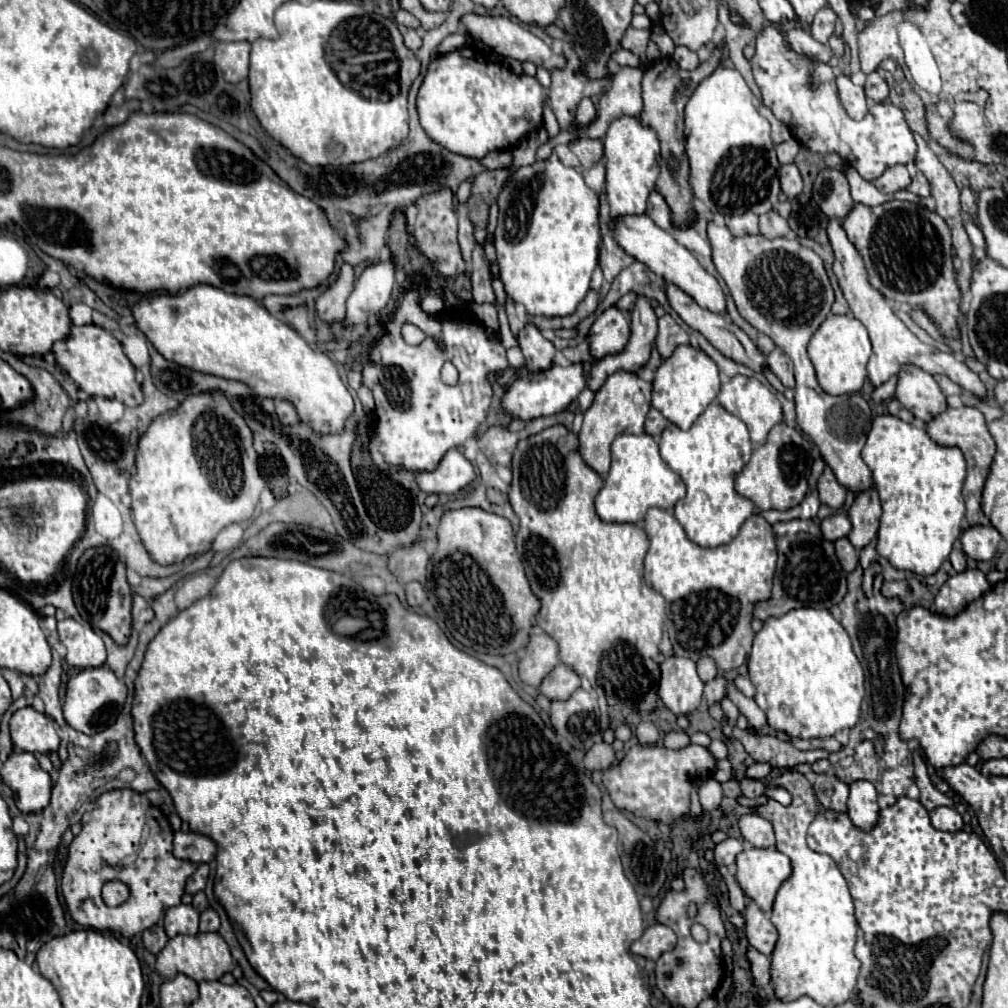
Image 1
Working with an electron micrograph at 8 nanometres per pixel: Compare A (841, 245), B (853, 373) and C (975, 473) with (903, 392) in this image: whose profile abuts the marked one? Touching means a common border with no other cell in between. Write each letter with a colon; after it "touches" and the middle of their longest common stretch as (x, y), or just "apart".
A: touches (916, 366)
B: apart
C: touches (936, 415)

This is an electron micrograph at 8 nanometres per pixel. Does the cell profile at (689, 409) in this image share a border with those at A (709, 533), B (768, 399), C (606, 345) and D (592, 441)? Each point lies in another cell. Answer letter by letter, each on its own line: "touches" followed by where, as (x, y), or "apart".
A: touches (693, 422)
B: touches (718, 391)
C: apart
D: touches (652, 392)

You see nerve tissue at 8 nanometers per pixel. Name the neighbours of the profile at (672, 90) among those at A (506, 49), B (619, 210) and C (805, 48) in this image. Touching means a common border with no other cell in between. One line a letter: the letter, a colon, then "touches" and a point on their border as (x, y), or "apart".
A: apart
B: touches (659, 144)
C: apart

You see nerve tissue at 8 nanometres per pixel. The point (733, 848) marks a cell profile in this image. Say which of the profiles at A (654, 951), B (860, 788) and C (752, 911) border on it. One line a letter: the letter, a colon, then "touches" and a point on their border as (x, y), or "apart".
A: apart
B: apart
C: apart

